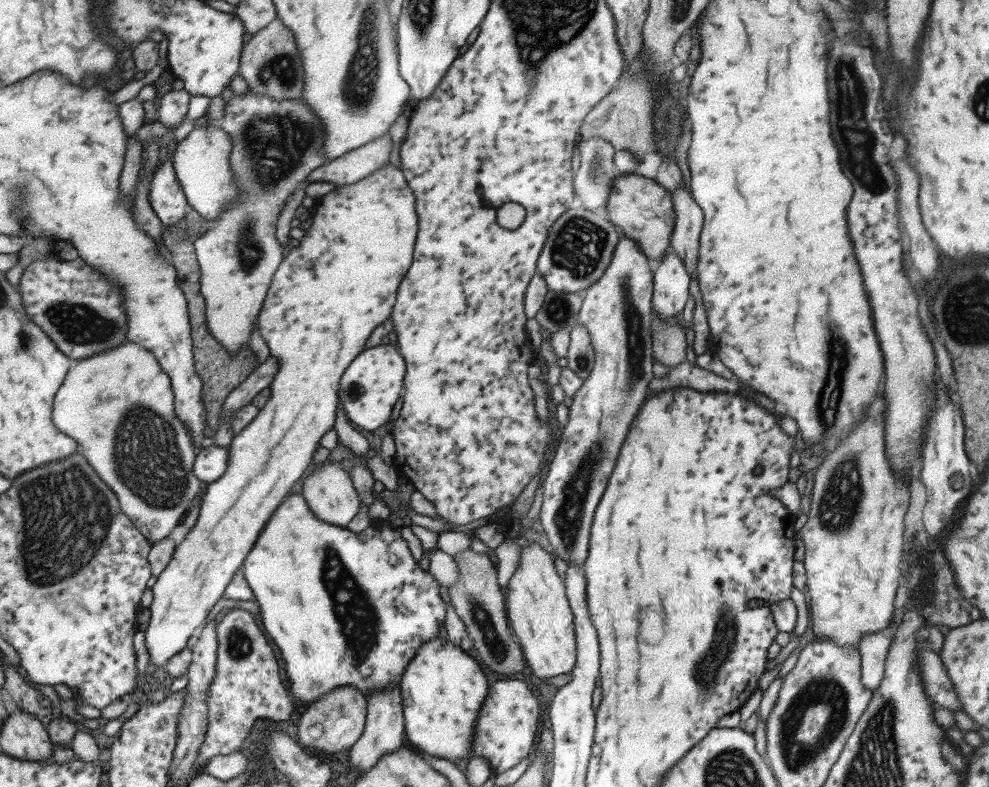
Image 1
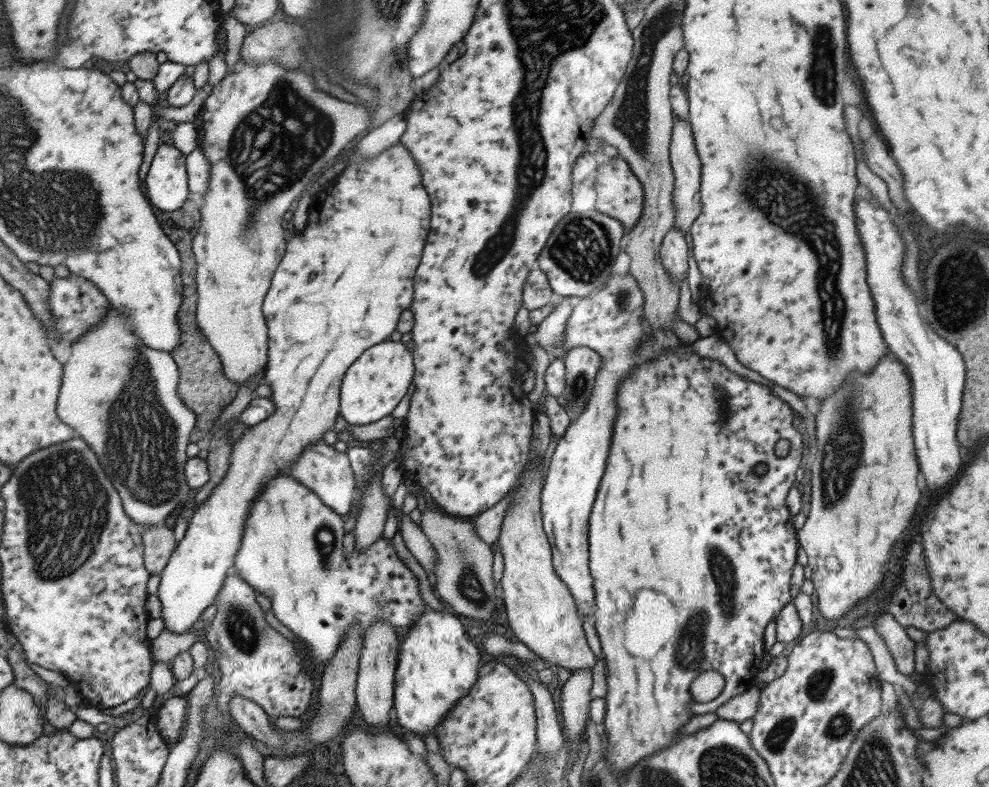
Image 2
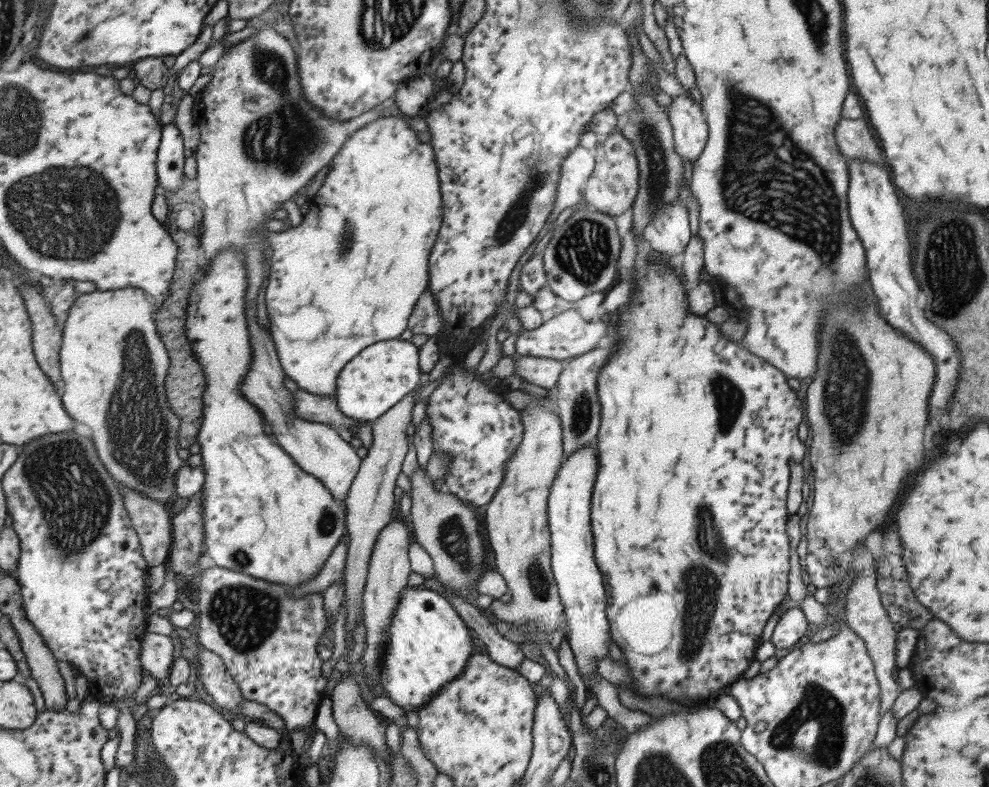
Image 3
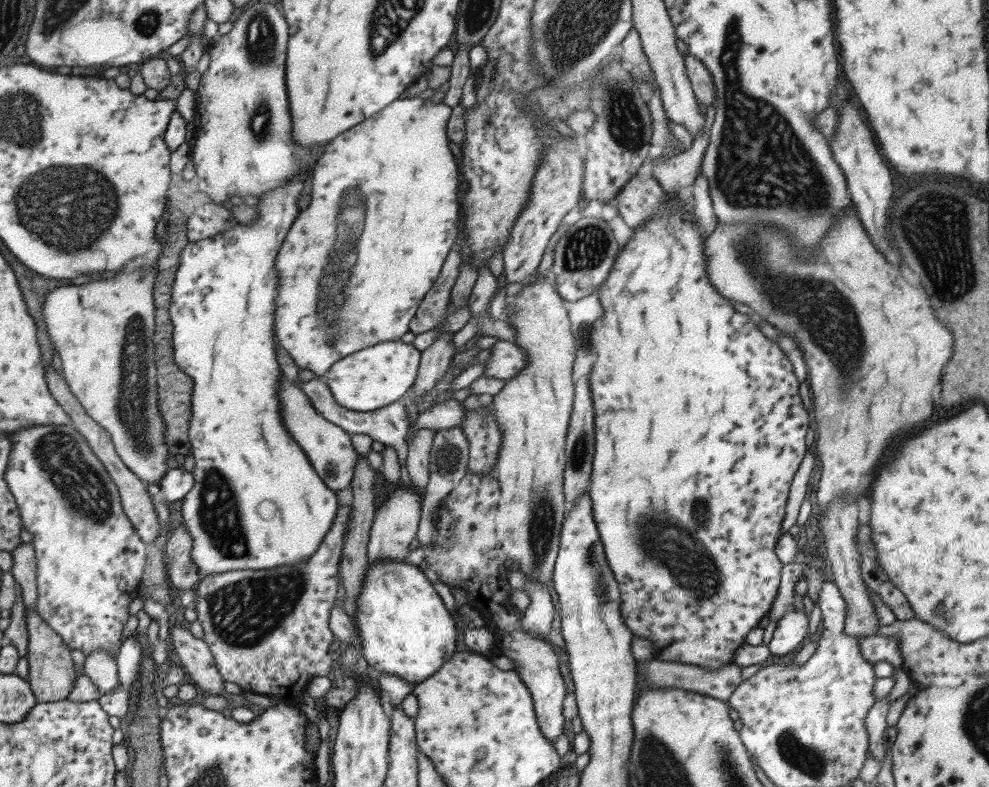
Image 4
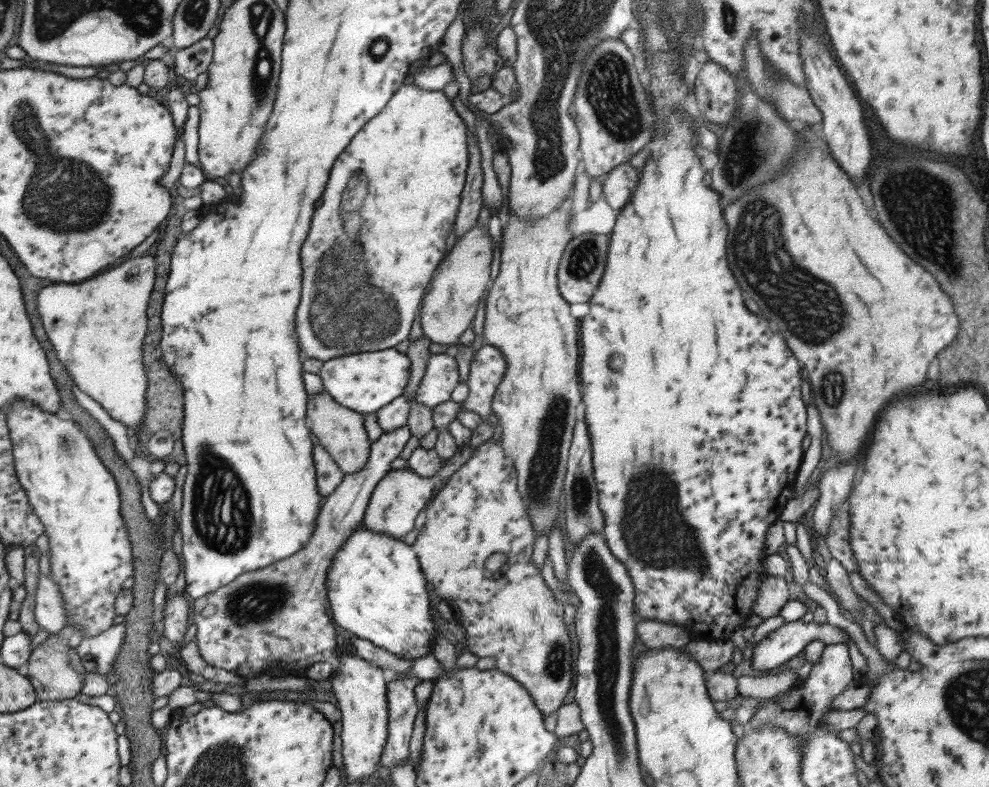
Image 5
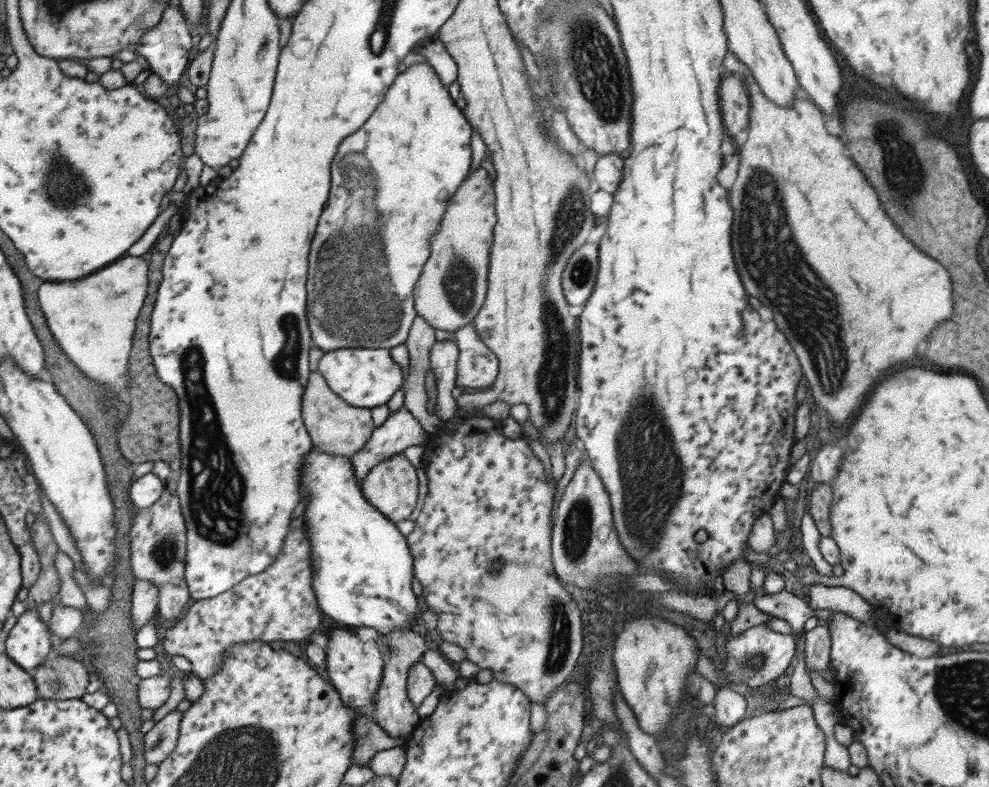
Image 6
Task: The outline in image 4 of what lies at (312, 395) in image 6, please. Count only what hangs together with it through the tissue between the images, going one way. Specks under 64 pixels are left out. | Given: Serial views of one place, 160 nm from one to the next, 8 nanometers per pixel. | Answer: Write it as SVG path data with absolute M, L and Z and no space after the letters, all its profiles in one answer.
M359 455L354 464L353 480L351 480L349 486L349 489L352 492L352 501L350 502L350 504L352 504L350 509L351 515L348 525L346 526L346 534L344 535L344 543L338 564L338 574L342 579L343 590L345 590L345 595L343 596L343 610L350 618L353 626L355 601L358 599L357 595L360 591L360 586L363 584L362 578L364 572L368 569L366 544L368 541L370 524L375 511L373 484L374 470L369 467L365 457L366 455Z

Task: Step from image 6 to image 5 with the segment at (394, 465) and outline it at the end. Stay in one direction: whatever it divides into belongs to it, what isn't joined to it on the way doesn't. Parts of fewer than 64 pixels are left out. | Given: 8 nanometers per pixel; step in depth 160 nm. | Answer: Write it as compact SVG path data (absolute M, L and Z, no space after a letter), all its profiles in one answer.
M470 445L458 446L455 454L445 461L445 466L430 479L421 479L411 469L389 469L373 487L361 523L370 531L402 540L402 536L413 529L413 520L419 510L429 503L434 492L447 483L453 472L458 470L459 465L465 462L473 451L474 447Z

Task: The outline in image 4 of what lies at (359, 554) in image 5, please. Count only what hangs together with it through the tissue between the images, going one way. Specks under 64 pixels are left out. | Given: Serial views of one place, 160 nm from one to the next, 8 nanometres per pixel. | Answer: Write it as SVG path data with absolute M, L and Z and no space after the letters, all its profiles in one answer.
M383 561L369 565L355 601L354 626L366 664L380 673L399 675L415 686L455 654L459 622L443 607L433 585L417 565Z

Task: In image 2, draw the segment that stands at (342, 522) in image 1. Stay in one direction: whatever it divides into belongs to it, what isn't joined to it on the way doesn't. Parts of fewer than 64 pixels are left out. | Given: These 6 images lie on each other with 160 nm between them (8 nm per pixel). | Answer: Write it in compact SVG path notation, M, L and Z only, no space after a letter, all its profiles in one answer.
M319 439L314 446L309 446L309 450L305 450L305 454L301 455L297 463L293 464L289 470L291 477L310 488L319 500L335 514L346 518L353 512L356 489L354 488L353 471L351 471L346 453L333 449L331 445Z

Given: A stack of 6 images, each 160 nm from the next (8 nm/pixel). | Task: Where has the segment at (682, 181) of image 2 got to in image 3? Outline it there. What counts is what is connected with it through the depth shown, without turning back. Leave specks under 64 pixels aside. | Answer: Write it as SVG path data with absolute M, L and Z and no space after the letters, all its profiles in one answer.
M688 92L673 97L666 106L672 126L675 152L682 160L693 162L703 150L708 137L708 126L700 106L693 103Z

